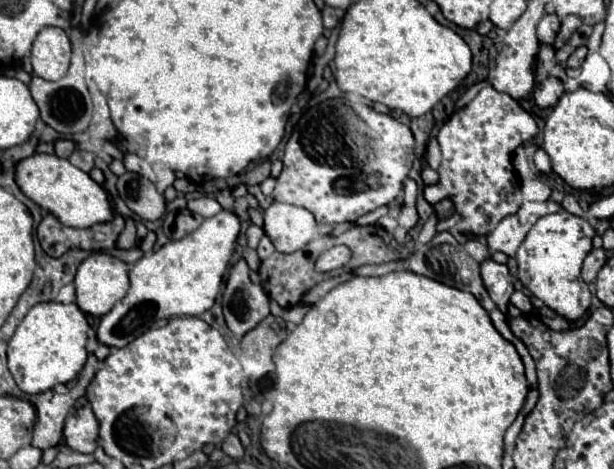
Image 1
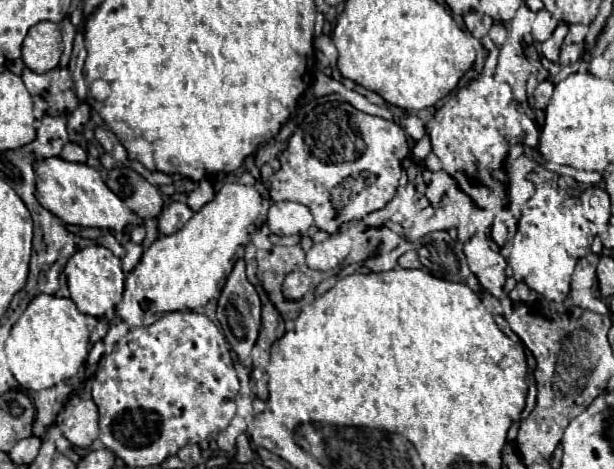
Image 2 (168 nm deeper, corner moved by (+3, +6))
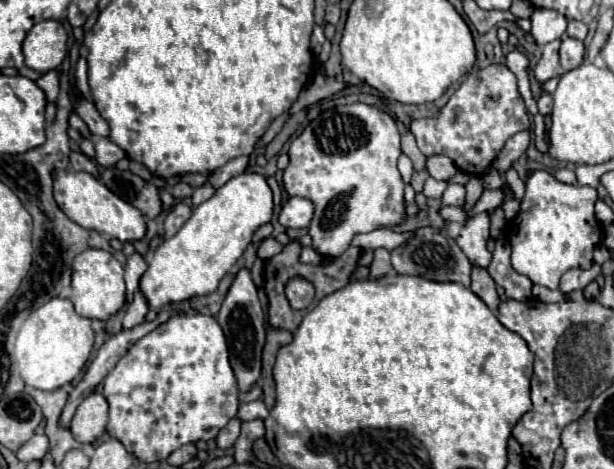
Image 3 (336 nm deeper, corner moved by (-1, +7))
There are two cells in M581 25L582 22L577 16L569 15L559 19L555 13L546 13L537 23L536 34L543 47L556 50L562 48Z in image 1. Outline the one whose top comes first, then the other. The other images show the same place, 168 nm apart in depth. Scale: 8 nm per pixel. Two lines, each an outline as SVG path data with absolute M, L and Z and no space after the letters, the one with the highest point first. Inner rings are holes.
M546 13L539 23L537 23L536 34L543 47L551 47L557 39L557 34L561 28L561 19L557 15Z
M565 16L565 18L561 19L561 28L559 30L559 34L557 34L557 39L555 39L555 43L552 44L551 48L554 50L558 48L562 48L566 42L571 39L574 32L581 27L582 22L580 18L577 16Z

